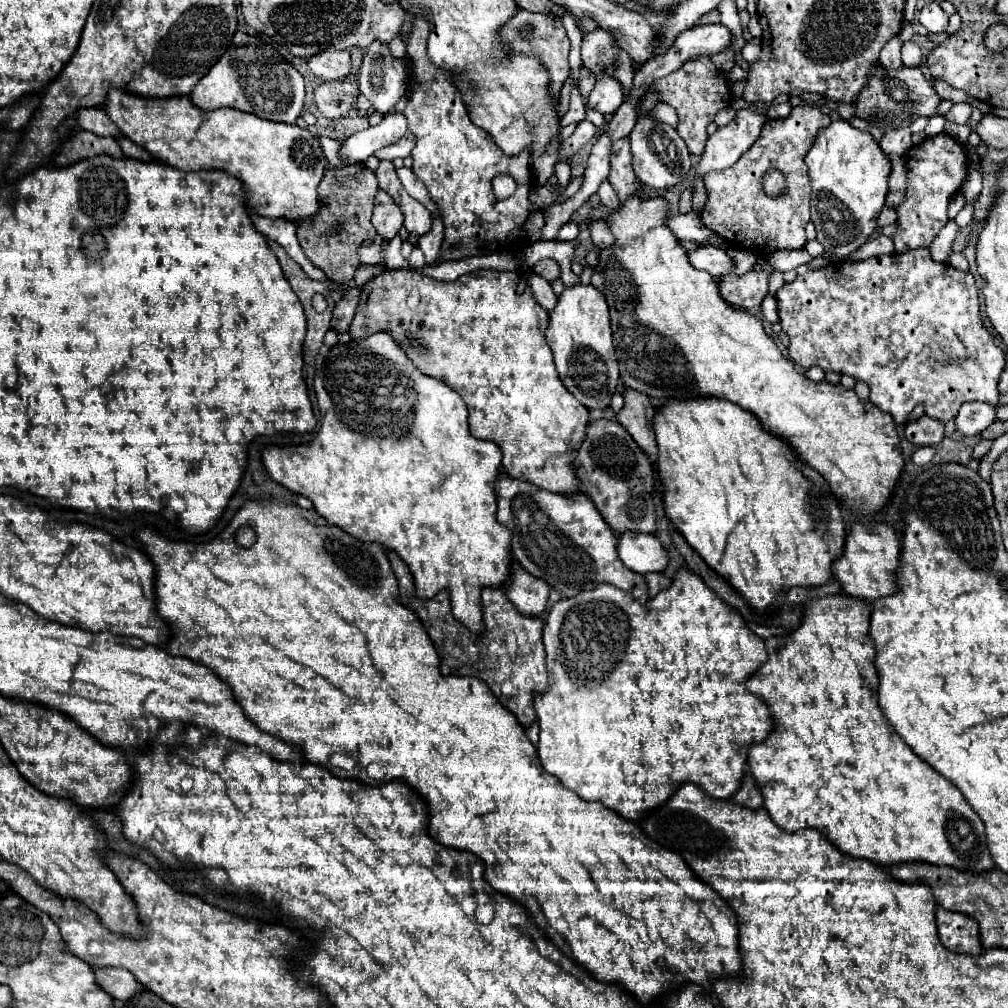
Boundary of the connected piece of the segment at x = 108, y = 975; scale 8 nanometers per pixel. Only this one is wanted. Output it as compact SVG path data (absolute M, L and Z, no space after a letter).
M94 968L94 972L98 986L106 990L114 1000L130 1000L140 992L140 988L144 988L124 968Z

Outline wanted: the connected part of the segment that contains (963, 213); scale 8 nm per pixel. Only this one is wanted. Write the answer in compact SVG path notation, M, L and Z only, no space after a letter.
M975 203L964 206L962 210L958 213L958 215L955 217L954 221L959 228L967 226L971 222L974 205Z

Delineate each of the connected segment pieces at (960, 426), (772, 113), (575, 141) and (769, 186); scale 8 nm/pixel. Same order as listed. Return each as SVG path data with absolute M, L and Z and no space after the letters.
M966 402L958 410L956 416L956 430L964 436L978 436L986 426L994 422L996 408L982 402Z
M784 102L784 104L774 104L770 110L768 110L768 118L772 120L778 120L778 118L788 118L792 112L792 104L790 102Z
M588 120L580 122L578 128L574 130L574 134L564 140L564 144L562 144L564 152L562 152L562 154L564 154L564 156L570 156L570 154L580 152L580 150L594 138L594 134L596 134L596 128L594 128L592 122L588 122Z
M768 172L766 176L764 176L764 188L766 188L766 192L770 194L780 194L782 192L782 188L784 188L784 176L780 174L780 172Z

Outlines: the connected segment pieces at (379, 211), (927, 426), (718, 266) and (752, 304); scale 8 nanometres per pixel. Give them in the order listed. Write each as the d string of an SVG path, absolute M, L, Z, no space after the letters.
M378 190L378 194L376 194L372 224L378 232L378 236L382 236L382 238L394 238L404 224L402 212L398 210L394 200L384 190Z
M924 414L914 422L906 422L906 438L918 446L936 446L944 438L944 424Z
M704 244L704 246L688 252L688 260L694 268L706 270L712 276L728 274L734 268L732 258L728 258L728 254L722 248L716 248L716 246L710 246L710 244Z
M750 270L744 276L724 276L720 282L720 296L740 308L750 310L758 308L768 290L768 276L762 270Z

